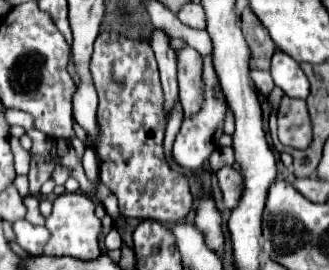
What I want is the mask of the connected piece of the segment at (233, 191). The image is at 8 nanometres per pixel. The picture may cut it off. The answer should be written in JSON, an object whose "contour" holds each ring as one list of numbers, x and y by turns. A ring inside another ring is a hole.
{"contour":[[223,166,217,170,219,188,223,192,223,202,227,208,235,208,243,194,243,176,233,166]]}

